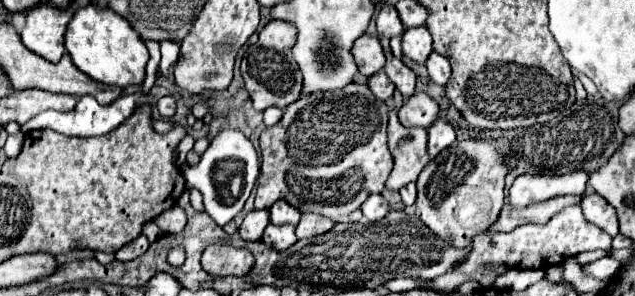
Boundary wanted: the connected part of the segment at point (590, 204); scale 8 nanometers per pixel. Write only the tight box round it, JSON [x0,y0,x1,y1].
[581,193,619,237]

